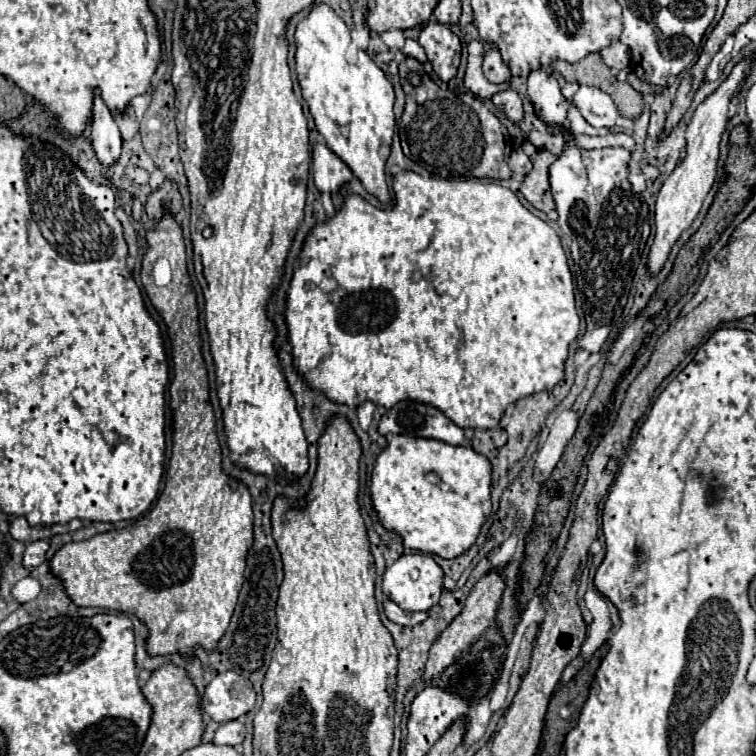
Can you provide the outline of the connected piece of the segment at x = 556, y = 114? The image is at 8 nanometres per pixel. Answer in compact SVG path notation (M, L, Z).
M533 70L529 74L527 96L541 122L545 122L549 128L559 124L563 126L563 134L569 134L569 120L567 120L569 106L565 104L567 100L559 90L557 80L549 72Z

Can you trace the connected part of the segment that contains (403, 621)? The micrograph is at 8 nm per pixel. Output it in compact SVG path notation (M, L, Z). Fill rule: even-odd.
M387 600L385 602L385 612L389 616L389 620L401 624L401 626L415 626L419 622L423 622L427 618L427 612L407 612L403 608L399 608L395 602Z

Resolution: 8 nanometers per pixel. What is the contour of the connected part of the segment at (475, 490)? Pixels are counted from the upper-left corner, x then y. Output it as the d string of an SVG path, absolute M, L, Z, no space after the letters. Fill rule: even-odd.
M393 436L387 448L379 454L373 478L371 478L371 500L379 514L381 524L387 530L397 532L403 538L405 548L437 554L441 558L455 558L475 544L481 526L491 514L491 464L469 446L451 446L441 440L415 438L415 436Z

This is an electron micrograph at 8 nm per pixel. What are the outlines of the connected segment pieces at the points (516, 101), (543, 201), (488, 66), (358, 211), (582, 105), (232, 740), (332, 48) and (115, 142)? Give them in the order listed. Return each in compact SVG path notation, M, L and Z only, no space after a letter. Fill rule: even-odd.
M507 88L507 90L503 90L503 92L497 92L491 100L493 100L493 104L497 106L497 110L501 110L501 112L503 112L509 120L513 120L515 124L523 120L523 114L525 114L525 110L523 110L523 100L521 100L521 96L519 96L515 90Z
M537 150L531 156L533 170L525 176L521 184L521 194L537 208L543 212L551 212L555 208L551 188L549 188L549 166L555 160L555 154L547 150Z
M485 44L485 58L483 58L483 74L489 82L501 84L511 78L509 68L503 64L497 48L493 44Z
M401 172L393 178L395 204L387 210L375 208L359 196L345 198L335 218L321 222L309 234L299 254L295 276L287 290L287 326L293 346L295 370L309 386L325 392L331 400L357 408L365 400L391 408L401 400L431 404L445 412L459 428L495 428L505 408L525 396L553 388L565 376L565 360L569 344L579 334L579 316L573 298L573 276L567 266L557 232L541 218L533 216L519 198L505 186L489 179L423 177L415 172ZM413 272L421 272L421 280L413 280Z
M579 86L577 94L573 96L573 104L581 112L581 116L595 128L613 128L619 118L611 96L593 86Z
M231 720L223 722L219 730L215 732L215 744L229 744L229 746L239 746L245 738L245 724L241 720Z
M325 4L313 6L309 16L299 22L295 38L297 78L317 132L323 136L329 150L351 168L363 188L379 198L381 204L387 204L391 198L385 182L385 164L391 154L395 132L395 94L391 82L367 52L359 50L349 56L349 28Z
M93 92L93 118L91 118L91 142L97 158L103 166L117 162L121 154L121 134L113 120L111 110L101 100L99 92Z

